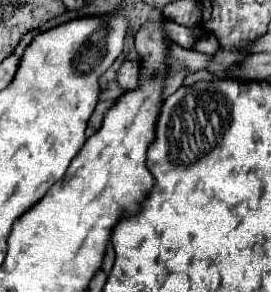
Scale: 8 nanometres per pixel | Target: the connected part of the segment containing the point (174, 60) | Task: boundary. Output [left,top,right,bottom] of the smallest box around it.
[161,45,211,99]

